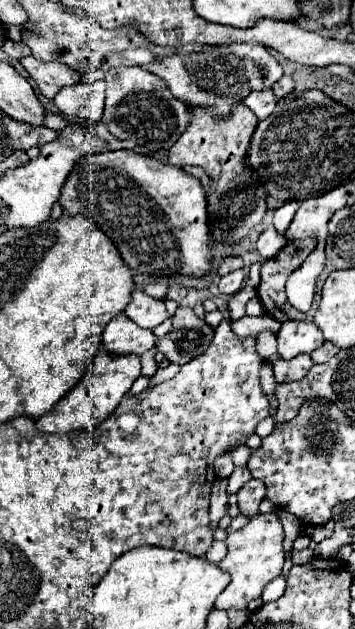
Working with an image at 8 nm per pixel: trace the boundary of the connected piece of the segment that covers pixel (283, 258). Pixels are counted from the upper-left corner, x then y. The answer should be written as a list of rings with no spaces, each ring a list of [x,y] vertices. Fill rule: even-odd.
[[[283,248],[261,266],[261,282],[257,296],[269,316],[275,320],[293,318],[293,306],[285,296],[285,278],[291,274],[291,248]]]

